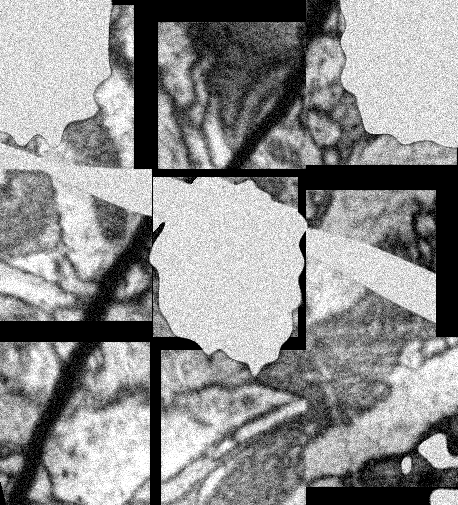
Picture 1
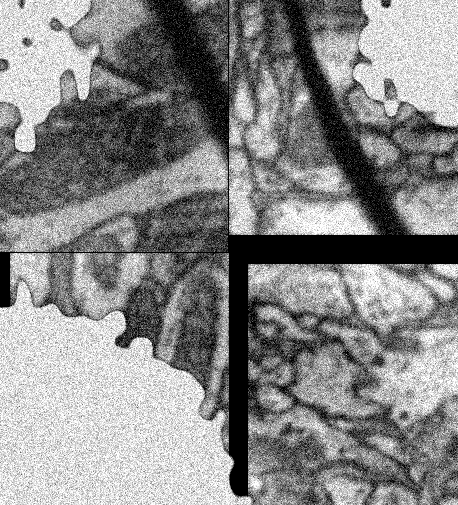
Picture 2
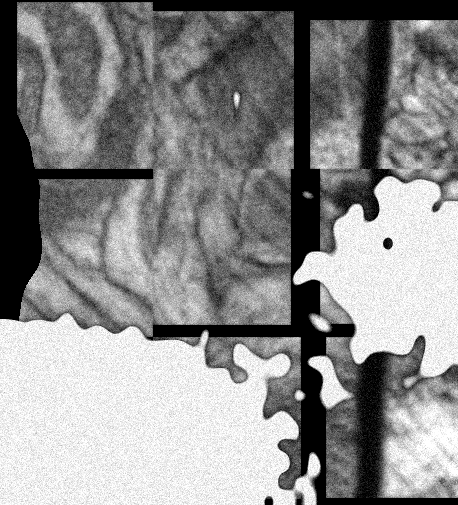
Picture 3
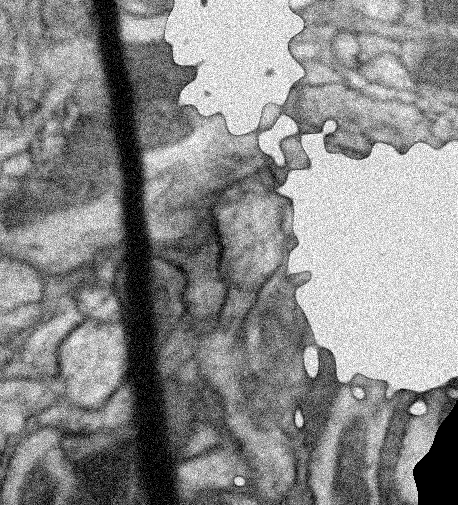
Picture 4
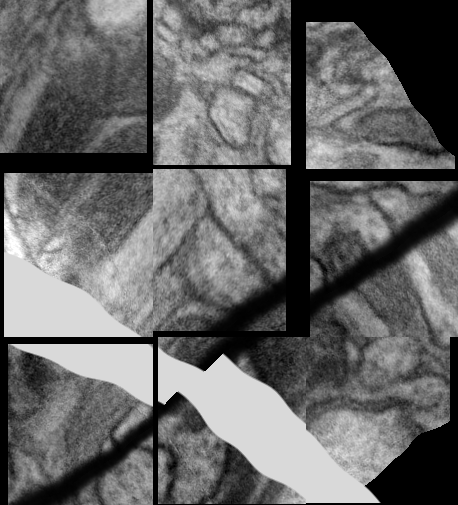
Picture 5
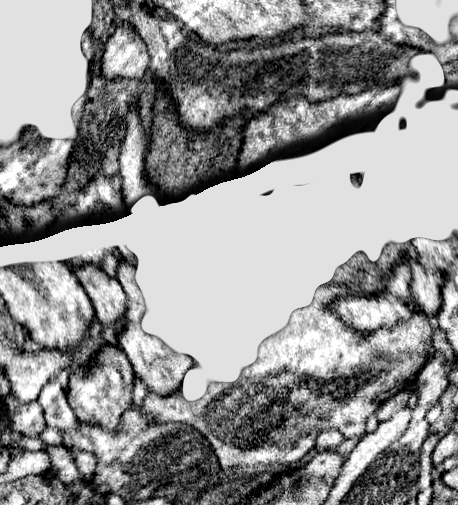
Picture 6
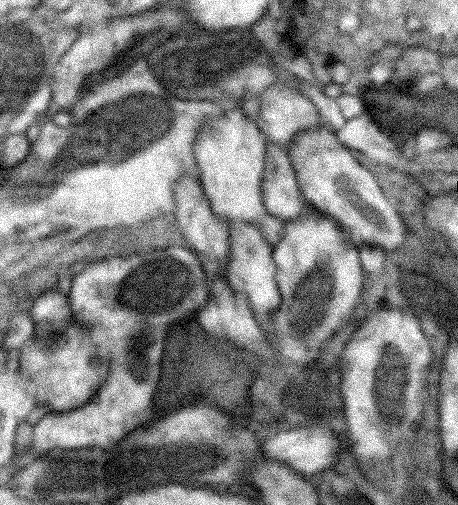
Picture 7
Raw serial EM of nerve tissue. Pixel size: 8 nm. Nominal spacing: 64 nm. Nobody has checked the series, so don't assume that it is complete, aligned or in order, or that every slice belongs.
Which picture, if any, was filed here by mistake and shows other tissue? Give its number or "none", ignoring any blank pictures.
none

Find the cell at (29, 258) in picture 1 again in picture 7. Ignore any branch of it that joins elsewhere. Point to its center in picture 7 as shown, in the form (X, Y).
(371, 257)

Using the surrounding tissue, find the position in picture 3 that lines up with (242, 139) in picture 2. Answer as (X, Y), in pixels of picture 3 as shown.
(194, 213)

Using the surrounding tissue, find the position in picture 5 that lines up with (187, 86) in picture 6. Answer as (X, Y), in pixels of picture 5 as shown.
(321, 361)

